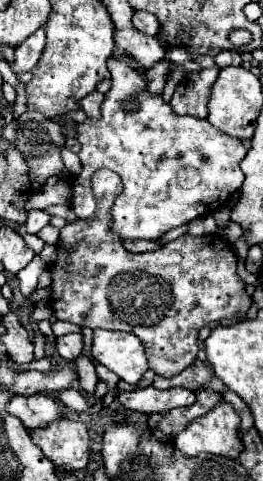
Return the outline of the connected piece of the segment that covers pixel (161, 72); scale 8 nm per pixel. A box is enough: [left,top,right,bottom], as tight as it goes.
[143,59,173,95]

